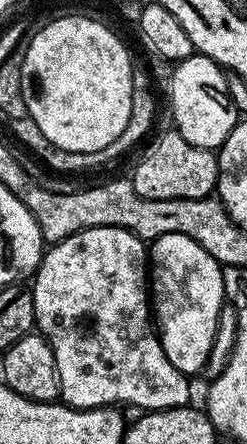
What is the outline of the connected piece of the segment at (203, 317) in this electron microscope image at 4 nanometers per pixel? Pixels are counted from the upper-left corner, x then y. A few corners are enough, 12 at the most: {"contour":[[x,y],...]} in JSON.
{"contour":[[191,236],[152,239],[151,314],[167,360],[200,375],[223,267]]}

